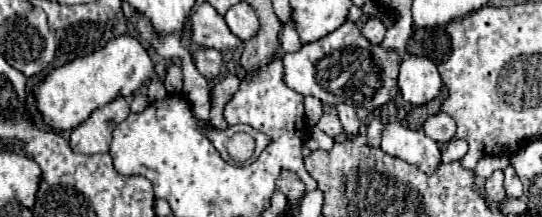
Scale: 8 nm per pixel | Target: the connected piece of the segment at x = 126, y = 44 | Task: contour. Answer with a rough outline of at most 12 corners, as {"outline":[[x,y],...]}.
{"outline":[[134,36],[54,68],[32,90],[54,130],[132,96],[154,62]]}

